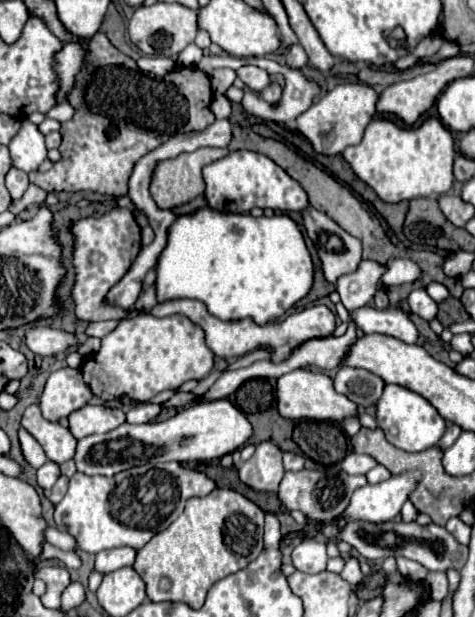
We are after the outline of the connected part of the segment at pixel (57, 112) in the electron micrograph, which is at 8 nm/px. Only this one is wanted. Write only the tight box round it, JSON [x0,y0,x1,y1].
[47,102,74,123]

